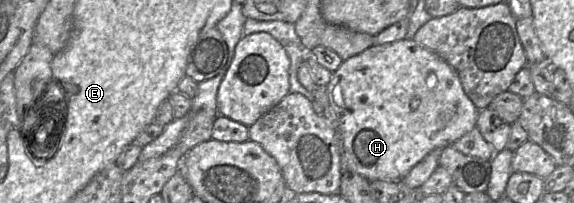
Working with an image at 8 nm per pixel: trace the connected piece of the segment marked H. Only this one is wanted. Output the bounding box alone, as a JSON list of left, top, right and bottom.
[326,39,479,181]

